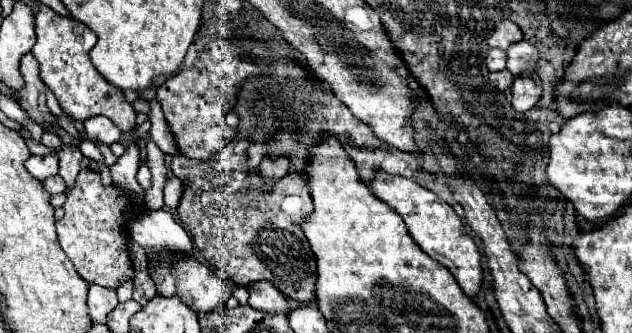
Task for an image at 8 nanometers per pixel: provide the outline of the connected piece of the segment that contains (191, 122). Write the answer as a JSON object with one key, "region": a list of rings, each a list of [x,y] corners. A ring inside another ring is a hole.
{"region":[[[218,38],[204,46],[198,60],[190,68],[180,70],[158,88],[156,98],[182,156],[214,162],[216,154],[236,138],[236,128],[226,124],[226,112],[236,106],[236,94],[242,90],[246,78],[256,74],[260,74],[260,68],[242,48]]]}

